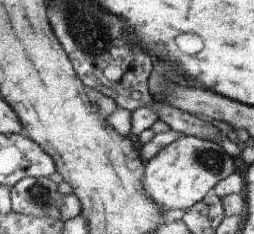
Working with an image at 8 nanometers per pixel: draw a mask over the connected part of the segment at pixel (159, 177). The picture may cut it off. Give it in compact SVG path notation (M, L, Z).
M182 134L145 162L142 183L150 199L161 207L162 212L169 209L186 211L206 196L218 180L234 171L237 169L233 158L222 149L220 143Z

